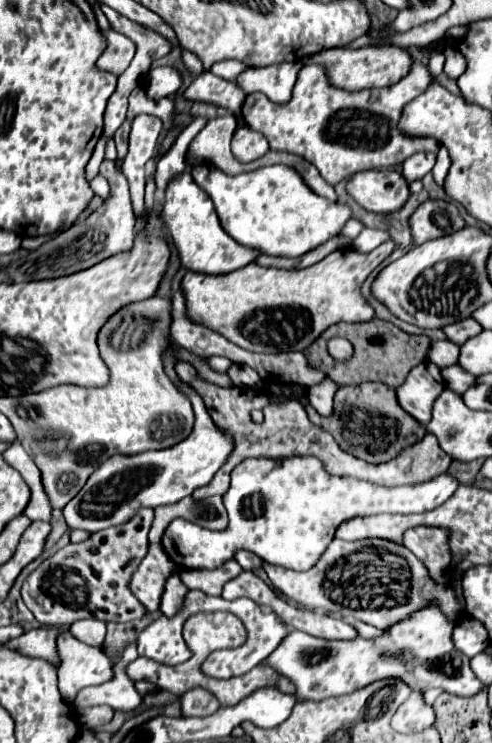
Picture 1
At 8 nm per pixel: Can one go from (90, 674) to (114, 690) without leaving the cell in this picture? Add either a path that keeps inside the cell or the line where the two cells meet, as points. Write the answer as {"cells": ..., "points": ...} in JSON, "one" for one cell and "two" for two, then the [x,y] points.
{"cells":"two","points":[[74,702],[77,693],[81,689],[84,689],[88,686],[102,685],[108,683],[110,680],[113,680],[113,667]]}

